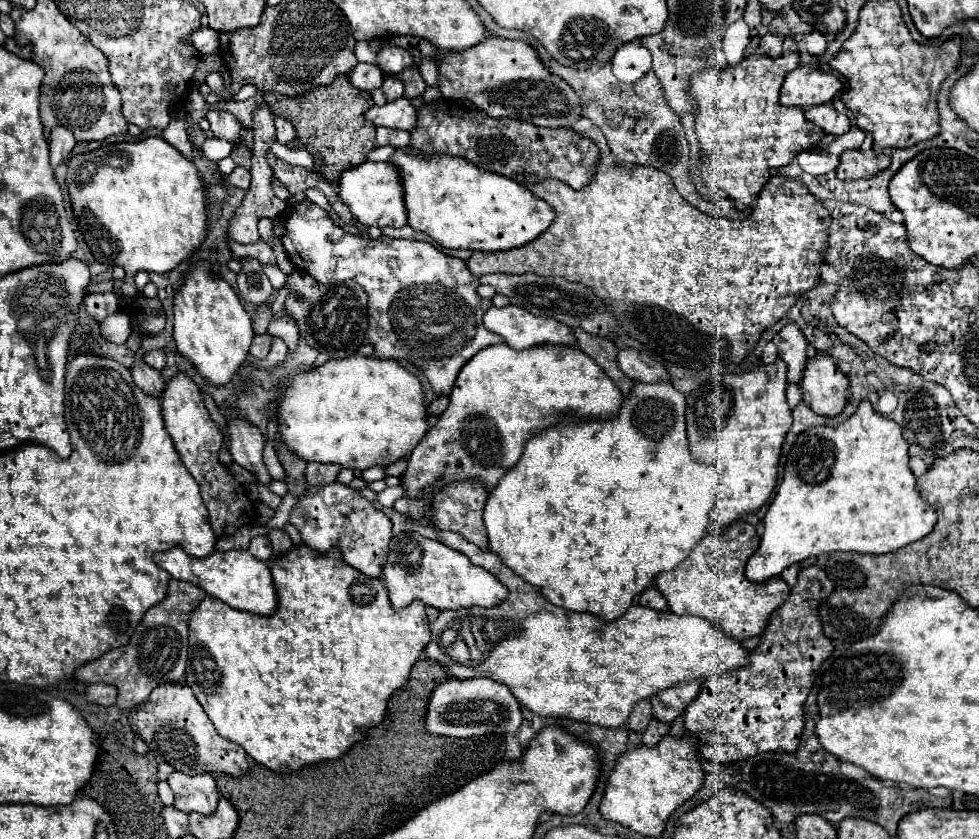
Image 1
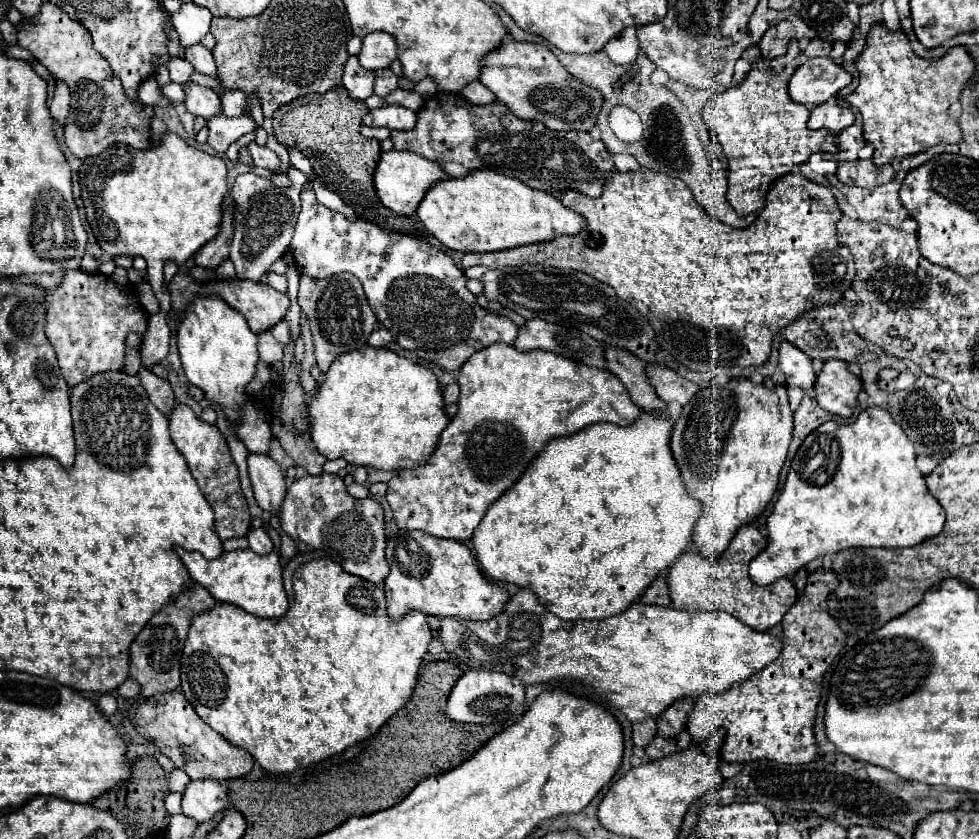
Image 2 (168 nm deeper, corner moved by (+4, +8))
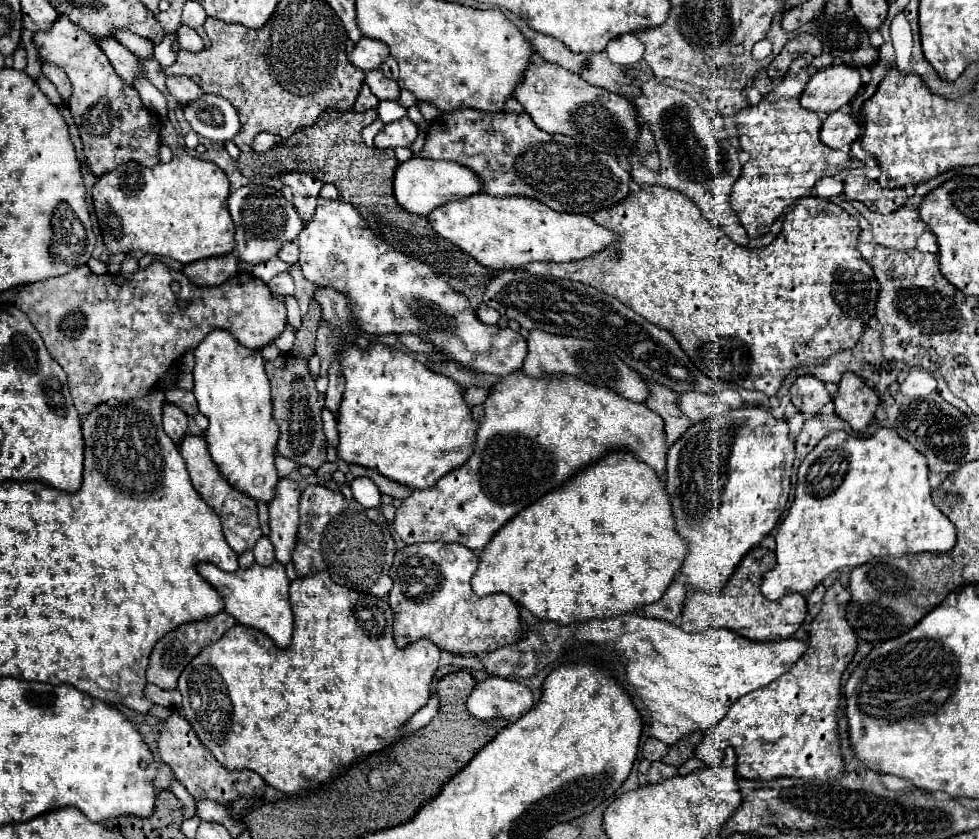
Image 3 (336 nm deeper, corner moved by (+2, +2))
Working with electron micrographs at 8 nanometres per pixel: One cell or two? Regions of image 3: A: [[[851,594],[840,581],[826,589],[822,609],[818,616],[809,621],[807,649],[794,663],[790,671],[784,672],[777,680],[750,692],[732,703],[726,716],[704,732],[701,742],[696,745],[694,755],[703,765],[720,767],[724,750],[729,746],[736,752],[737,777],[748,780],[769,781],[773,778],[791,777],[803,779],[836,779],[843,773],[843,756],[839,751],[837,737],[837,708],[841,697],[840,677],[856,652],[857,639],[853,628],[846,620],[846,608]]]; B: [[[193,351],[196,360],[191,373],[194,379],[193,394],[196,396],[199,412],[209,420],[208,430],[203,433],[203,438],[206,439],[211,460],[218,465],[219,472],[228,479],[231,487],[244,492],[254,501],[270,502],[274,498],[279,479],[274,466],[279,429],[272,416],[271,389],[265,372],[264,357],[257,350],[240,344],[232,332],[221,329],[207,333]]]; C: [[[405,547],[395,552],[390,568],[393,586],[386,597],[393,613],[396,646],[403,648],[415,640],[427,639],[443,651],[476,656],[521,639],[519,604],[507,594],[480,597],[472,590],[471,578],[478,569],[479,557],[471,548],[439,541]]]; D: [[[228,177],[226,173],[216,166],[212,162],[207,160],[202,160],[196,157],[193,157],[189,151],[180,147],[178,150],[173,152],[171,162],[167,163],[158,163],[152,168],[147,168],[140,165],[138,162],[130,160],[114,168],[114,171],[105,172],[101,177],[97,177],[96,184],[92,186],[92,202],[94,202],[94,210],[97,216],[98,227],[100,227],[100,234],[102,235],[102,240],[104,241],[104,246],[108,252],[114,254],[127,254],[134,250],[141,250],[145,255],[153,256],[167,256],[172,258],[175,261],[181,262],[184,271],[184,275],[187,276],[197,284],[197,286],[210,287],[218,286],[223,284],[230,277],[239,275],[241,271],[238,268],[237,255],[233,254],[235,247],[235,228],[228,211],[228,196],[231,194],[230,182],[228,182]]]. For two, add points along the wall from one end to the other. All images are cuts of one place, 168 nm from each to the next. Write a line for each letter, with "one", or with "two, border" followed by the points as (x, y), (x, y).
A: one
B: one
C: one
D: two, border (232, 253), (228, 252), (222, 255), (204, 257), (184, 265)

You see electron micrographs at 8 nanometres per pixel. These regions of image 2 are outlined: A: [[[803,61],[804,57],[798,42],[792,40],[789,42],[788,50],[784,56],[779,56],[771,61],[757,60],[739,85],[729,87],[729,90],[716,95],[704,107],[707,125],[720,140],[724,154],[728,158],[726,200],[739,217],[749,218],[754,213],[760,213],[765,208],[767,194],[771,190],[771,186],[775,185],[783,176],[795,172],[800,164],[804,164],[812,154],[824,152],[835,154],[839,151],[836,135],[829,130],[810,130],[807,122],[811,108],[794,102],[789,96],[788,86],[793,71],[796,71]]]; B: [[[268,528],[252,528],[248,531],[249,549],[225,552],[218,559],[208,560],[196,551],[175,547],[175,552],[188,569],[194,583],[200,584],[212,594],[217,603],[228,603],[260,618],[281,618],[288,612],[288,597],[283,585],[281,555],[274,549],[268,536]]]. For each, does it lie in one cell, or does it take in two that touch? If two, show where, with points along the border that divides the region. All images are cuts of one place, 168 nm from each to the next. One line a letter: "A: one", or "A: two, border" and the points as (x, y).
A: one
B: two, border (248, 549), (252, 549), (260, 555), (274, 550)

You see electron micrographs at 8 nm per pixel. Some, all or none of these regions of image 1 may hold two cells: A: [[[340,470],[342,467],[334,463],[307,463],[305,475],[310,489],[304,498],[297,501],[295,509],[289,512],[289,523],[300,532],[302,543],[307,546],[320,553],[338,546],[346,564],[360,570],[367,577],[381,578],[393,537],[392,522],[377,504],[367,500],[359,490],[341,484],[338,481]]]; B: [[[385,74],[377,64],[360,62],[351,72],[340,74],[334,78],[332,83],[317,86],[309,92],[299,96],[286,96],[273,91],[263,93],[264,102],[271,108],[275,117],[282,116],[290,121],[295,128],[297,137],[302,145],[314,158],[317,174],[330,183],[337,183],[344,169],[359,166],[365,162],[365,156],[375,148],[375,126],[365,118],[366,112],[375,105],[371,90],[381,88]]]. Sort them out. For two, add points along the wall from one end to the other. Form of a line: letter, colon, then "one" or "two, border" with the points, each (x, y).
A: two, border (337, 481), (323, 485), (310, 488)
B: two, border (347, 75), (349, 81), (354, 86), (370, 93)

